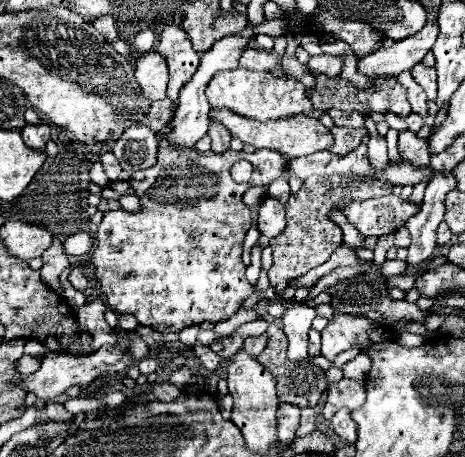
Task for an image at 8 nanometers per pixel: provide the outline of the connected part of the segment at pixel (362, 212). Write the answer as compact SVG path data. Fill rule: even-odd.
M382 196L380 200L356 200L344 206L344 214L364 236L384 236L406 224L420 208L398 196Z

